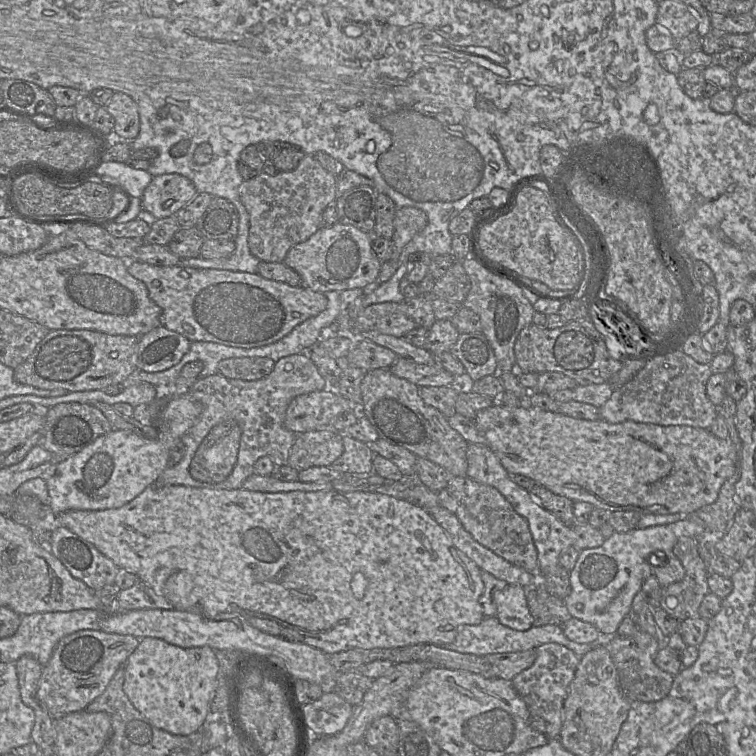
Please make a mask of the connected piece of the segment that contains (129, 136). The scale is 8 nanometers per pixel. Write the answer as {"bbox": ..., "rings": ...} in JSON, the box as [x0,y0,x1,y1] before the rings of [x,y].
{"bbox":[105,92,140,141],"rings":[[[114,92],[105,107],[114,118],[114,132],[123,140],[133,141],[140,131],[137,103],[123,92]]]}

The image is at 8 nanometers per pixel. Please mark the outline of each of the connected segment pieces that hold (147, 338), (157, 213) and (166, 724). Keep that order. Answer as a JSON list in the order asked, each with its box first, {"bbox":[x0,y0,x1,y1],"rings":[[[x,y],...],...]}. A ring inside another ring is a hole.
[{"bbox":[137,325,190,373],"rings":[[[160,325],[140,337],[137,370],[149,373],[168,370],[180,362],[190,346],[188,338]]]},{"bbox":[141,174,197,220],"rings":[[[180,174],[154,176],[141,197],[142,209],[157,220],[186,206],[197,194],[193,182]]]},{"bbox":[124,637,219,735],"rings":[[[145,637],[124,666],[125,694],[156,727],[174,735],[189,735],[202,729],[219,682],[219,663],[212,648],[181,648],[162,639]]]}]

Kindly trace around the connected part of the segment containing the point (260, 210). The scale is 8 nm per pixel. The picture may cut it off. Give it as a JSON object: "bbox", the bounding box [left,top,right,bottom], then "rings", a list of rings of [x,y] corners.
{"bbox":[238,155,337,262],"rings":[[[306,155],[293,171],[278,172],[274,176],[259,173],[250,180],[244,180],[238,188],[238,194],[249,214],[248,246],[252,255],[262,262],[283,262],[294,245],[306,241],[320,229],[323,211],[337,199],[336,178],[312,155]]]}

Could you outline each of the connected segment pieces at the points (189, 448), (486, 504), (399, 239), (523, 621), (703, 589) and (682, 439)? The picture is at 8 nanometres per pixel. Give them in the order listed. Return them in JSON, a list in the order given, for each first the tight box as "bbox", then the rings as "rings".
[{"bbox":[153,353,327,490],"rings":[[[308,353],[282,357],[269,375],[255,381],[229,379],[220,374],[198,380],[190,387],[188,394],[202,404],[203,411],[196,424],[182,437],[185,454],[178,464],[168,466],[153,485],[233,490],[242,488],[243,482],[254,474],[255,463],[263,456],[269,456],[277,467],[288,465],[290,449],[297,435],[284,425],[286,410],[294,398],[326,388],[327,382]]]},{"bbox":[437,476,538,573],"rings":[[[454,476],[437,496],[439,504],[455,514],[477,542],[508,562],[529,572],[538,573],[538,554],[528,522],[497,489],[468,476]]]},{"bbox":[377,207,427,284],"rings":[[[415,207],[397,208],[394,219],[394,234],[391,239],[393,254],[390,259],[382,263],[377,284],[389,280],[399,266],[407,260],[404,247],[426,227],[427,223],[427,215],[422,210]]]},{"bbox":[494,584,533,631],"rings":[[[508,584],[494,595],[496,617],[504,626],[518,631],[526,631],[533,626],[524,587]]]},{"bbox":[660,537,710,621],"rings":[[[682,537],[673,547],[673,554],[680,560],[685,577],[678,582],[662,587],[660,606],[679,621],[699,616],[704,597],[710,592],[710,570],[698,551],[696,537]]]},{"bbox":[474,401,738,515],"rings":[[[497,401],[479,411],[474,421],[486,438],[487,446],[509,474],[526,476],[554,494],[573,502],[588,502],[610,512],[690,515],[715,502],[724,482],[737,470],[738,455],[730,440],[715,437],[709,429],[634,421],[612,424],[602,419],[591,421],[572,418],[560,412],[529,406],[526,402],[510,407]]]}]

